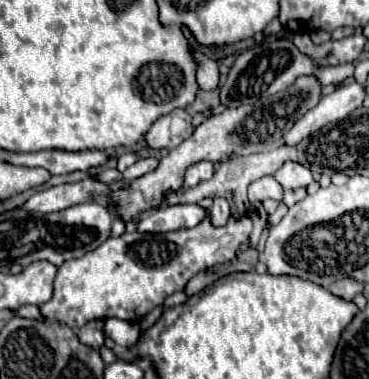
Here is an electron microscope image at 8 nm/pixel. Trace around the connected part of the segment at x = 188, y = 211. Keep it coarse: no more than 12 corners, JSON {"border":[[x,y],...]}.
{"border":[[197,204],[163,206],[145,214],[139,232],[171,232],[197,226]]}

